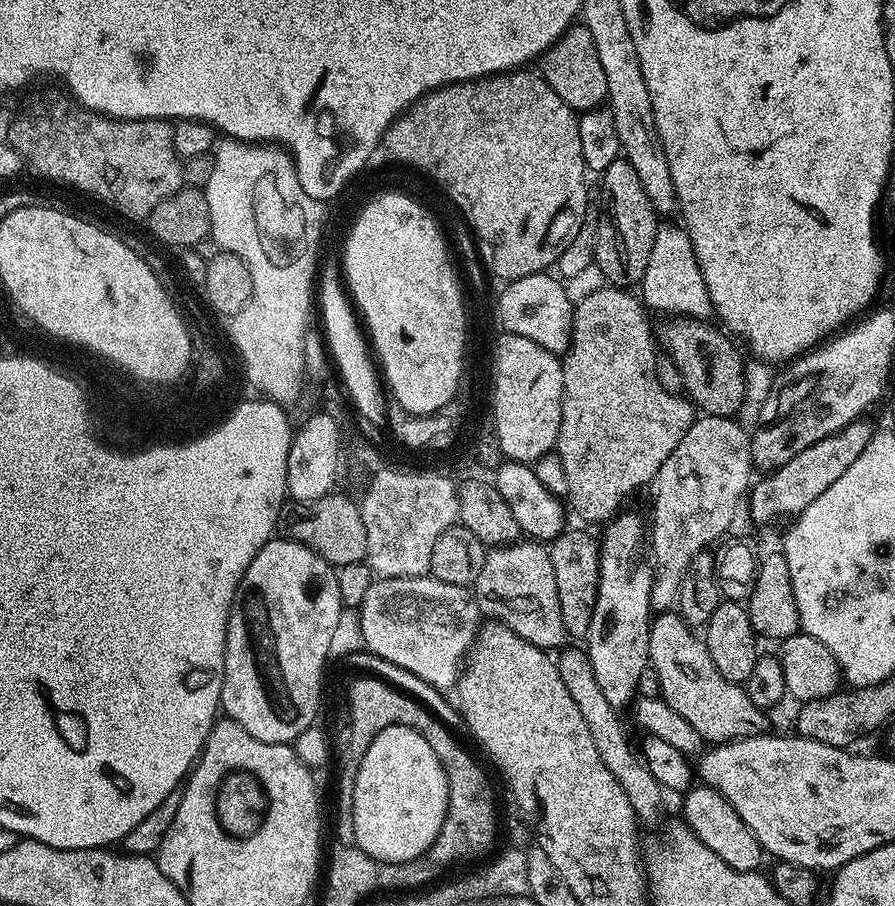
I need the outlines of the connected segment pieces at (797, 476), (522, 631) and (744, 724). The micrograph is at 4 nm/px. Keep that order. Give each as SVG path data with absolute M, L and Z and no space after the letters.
M861 418L850 422L842 430L838 430L832 436L822 438L814 442L814 446L806 446L790 462L786 462L781 468L769 471L760 481L758 479L751 485L750 495L747 497L748 512L752 515L752 520L756 524L772 524L775 520L780 520L783 516L795 518L818 498L818 494L830 490L846 470L850 470L850 465L870 446L874 425L868 418Z
M524 538L514 544L493 547L475 580L474 592L483 611L487 615L489 612L493 621L514 630L518 638L526 638L526 642L545 650L559 649L565 643L554 562L550 562L548 548L543 543Z
M669 610L653 619L650 630L650 666L657 672L660 696L672 707L706 742L713 745L726 744L747 736L758 736L765 731L765 709L750 702L747 691L739 684L732 684L714 666L708 648L699 635L680 619L680 613Z

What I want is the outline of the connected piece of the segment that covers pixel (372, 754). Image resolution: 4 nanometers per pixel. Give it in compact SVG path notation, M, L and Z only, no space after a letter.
M386 726L386 730L374 738L361 758L354 782L352 804L357 847L373 859L391 864L418 859L427 848L436 843L448 816L448 779L430 742L426 742L426 738L422 738L422 734L410 726Z

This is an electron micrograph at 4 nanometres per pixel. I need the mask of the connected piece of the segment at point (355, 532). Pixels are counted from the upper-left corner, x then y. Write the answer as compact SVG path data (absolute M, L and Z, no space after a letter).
M331 494L316 502L285 503L280 512L278 532L281 537L296 540L313 548L327 564L358 564L366 557L366 526L362 526L359 503L348 496Z

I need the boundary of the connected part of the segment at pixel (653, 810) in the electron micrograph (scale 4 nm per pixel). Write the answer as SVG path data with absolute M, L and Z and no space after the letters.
M565 647L558 656L558 667L562 674L562 682L566 682L566 690L570 690L571 697L578 705L578 710L582 713L582 718L589 727L590 738L593 739L594 746L597 747L598 754L601 755L602 762L610 773L614 774L615 780L624 789L626 798L634 806L637 819L641 823L652 824L659 820L662 814L663 788L650 774L643 764L641 757L634 748L626 742L624 728L618 718L619 711L612 708L606 698L602 695L602 690L595 681L593 667L583 649Z

